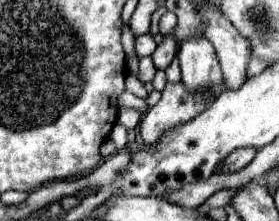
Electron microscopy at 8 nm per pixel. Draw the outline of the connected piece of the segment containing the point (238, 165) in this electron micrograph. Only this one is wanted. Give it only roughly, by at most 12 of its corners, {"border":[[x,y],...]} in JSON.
{"border":[[240,147],[224,159],[224,171],[244,169],[256,147]]}

